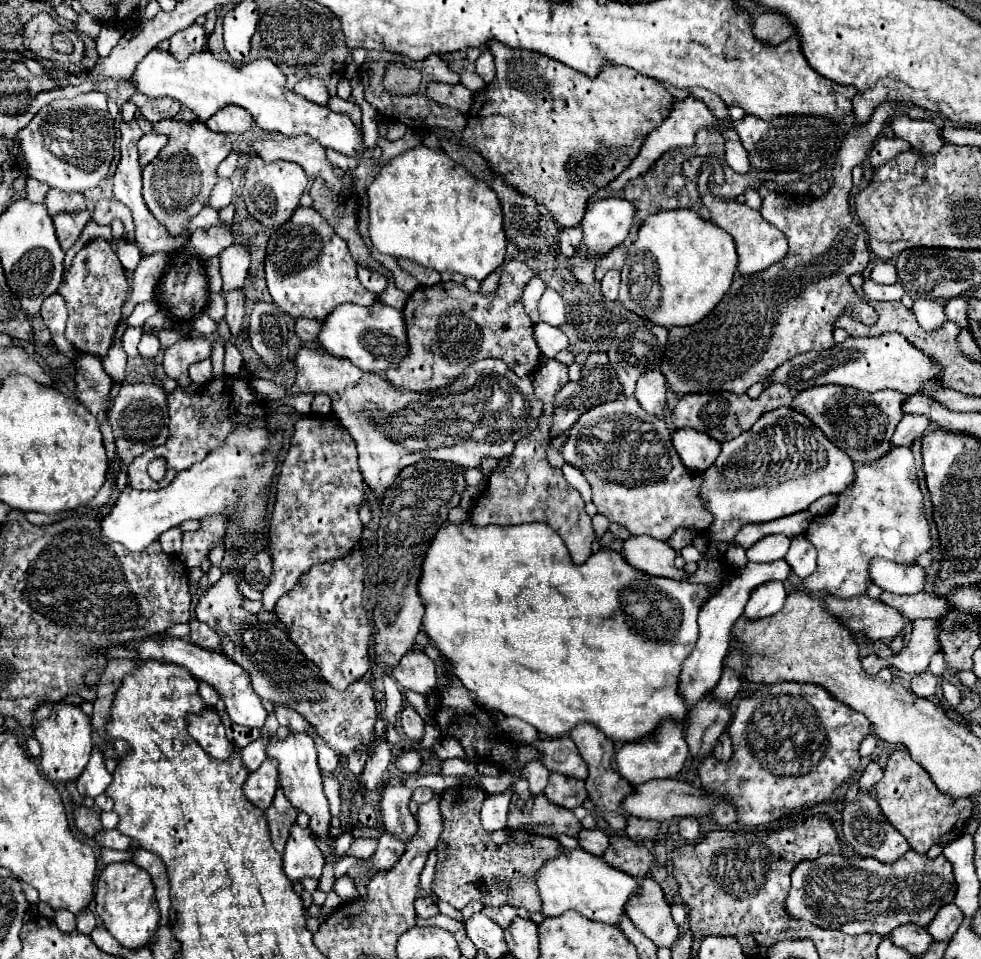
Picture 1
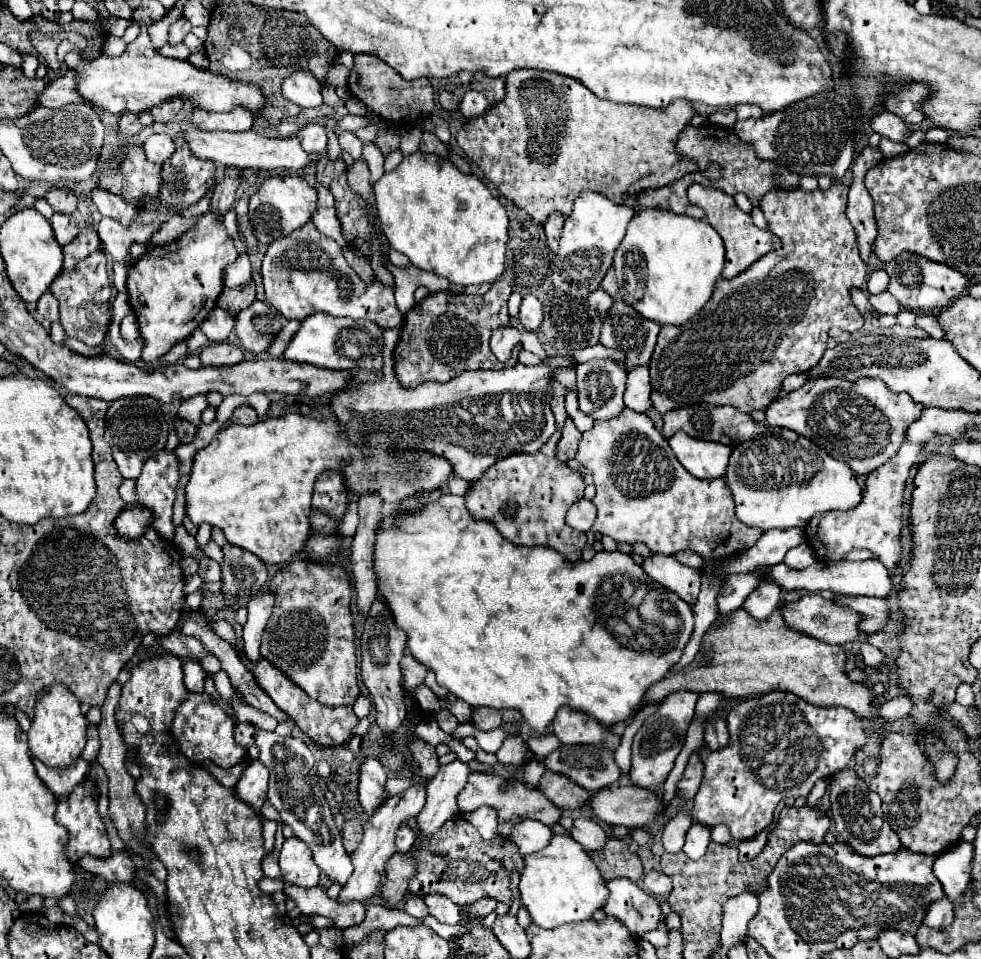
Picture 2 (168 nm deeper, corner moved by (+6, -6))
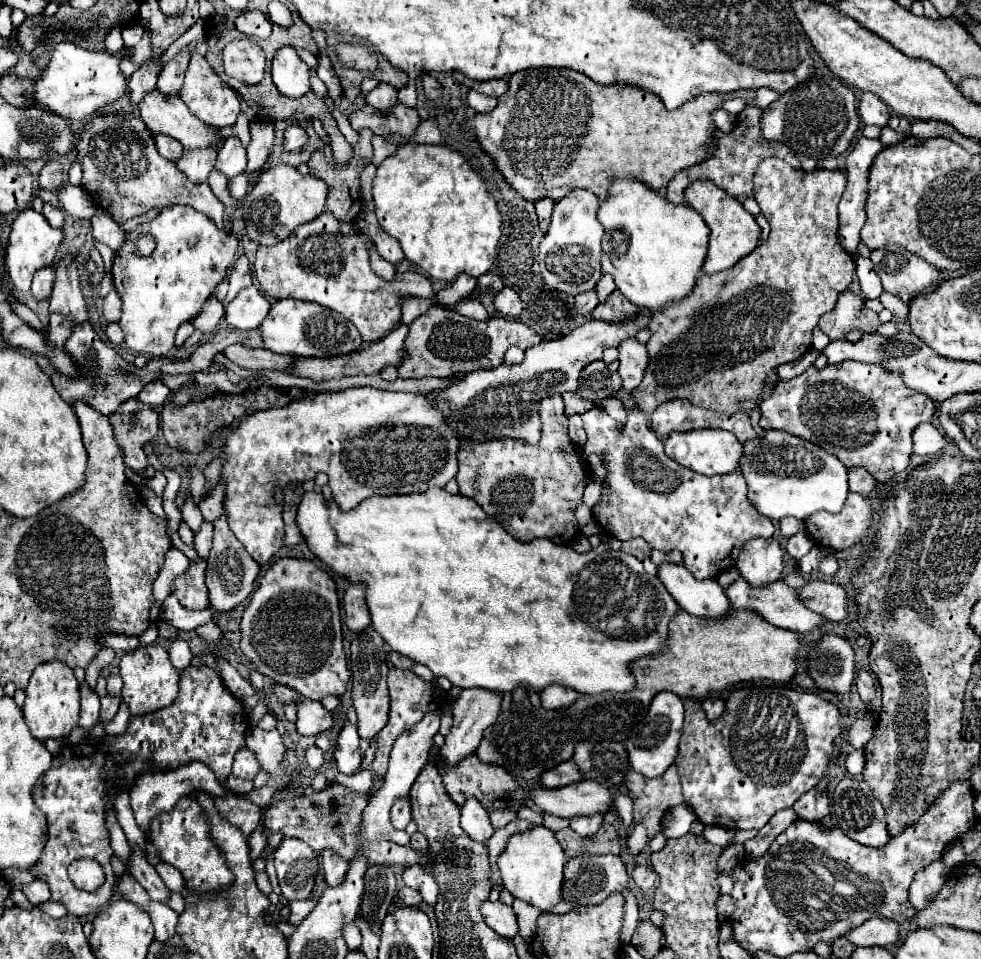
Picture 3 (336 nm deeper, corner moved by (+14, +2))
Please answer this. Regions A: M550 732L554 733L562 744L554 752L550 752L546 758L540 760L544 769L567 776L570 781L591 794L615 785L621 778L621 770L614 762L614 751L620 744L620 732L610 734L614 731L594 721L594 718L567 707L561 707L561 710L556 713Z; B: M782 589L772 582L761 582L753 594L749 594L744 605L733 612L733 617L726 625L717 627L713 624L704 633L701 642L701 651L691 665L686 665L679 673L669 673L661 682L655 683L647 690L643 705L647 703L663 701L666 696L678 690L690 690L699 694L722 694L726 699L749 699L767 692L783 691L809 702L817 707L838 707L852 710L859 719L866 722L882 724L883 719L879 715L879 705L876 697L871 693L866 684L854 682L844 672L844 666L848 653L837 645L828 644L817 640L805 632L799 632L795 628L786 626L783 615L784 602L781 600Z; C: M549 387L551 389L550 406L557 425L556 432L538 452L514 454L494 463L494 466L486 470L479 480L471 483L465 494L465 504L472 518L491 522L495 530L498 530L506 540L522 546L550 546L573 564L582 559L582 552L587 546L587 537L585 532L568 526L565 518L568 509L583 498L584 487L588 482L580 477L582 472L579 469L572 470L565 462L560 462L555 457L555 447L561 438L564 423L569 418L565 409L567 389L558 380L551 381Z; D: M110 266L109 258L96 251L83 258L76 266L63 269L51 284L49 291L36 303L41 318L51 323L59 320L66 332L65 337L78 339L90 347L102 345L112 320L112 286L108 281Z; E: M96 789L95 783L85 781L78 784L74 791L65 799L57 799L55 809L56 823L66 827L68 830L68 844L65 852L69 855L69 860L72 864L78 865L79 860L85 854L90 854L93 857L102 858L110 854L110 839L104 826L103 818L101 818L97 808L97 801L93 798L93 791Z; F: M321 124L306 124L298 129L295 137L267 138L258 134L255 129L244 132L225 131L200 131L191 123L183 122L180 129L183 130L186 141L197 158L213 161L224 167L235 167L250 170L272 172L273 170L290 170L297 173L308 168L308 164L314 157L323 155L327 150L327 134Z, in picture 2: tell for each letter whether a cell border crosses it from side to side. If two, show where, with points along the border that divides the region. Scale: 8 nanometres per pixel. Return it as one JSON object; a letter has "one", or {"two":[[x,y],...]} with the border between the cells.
{"A":{"two":[[562,744],[595,744],[613,751]]},"B":{"two":[[782,602],[764,620],[752,617],[740,607]]},"C":"one","D":{"two":[[49,290],[58,300],[59,319]]},"E":"one","F":{"two":[[295,137],[300,145],[314,156]]}}

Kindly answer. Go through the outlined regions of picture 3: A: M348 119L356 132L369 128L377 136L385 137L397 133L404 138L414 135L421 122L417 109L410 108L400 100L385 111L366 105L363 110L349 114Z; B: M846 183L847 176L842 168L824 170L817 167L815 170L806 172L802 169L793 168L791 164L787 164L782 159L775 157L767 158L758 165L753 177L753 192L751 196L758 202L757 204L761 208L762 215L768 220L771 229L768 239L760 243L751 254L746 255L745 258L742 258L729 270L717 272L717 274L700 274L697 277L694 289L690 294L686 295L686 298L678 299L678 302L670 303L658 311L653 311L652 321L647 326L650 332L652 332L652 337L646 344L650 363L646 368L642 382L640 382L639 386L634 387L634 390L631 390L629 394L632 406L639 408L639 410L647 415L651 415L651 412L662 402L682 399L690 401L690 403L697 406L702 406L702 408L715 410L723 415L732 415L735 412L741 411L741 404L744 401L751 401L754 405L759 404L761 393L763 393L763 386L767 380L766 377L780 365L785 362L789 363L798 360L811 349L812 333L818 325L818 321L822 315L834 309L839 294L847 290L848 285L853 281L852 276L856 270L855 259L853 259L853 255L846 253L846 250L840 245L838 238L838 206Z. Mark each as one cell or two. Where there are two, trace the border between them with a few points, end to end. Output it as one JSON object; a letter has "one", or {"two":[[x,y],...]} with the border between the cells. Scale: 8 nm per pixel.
{"A":"one","B":"one"}

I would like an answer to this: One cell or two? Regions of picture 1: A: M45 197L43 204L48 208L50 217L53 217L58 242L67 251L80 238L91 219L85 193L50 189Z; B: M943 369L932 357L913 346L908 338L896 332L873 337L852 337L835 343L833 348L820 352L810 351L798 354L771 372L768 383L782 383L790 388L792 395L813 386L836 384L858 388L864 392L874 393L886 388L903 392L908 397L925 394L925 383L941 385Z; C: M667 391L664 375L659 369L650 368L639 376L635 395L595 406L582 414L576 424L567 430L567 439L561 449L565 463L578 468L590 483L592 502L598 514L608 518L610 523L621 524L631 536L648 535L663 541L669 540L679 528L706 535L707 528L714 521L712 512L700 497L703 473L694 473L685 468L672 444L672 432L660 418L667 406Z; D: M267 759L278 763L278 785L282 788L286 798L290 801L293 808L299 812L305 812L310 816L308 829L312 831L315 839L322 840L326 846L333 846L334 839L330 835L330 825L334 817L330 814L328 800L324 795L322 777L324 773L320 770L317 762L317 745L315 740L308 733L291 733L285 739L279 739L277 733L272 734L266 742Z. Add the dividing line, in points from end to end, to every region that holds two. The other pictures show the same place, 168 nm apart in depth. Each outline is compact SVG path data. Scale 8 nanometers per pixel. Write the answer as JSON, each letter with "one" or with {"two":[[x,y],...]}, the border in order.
{"A":{"two":[[87,209],[73,213],[61,212],[53,217]]},"B":"one","C":{"two":[[635,395],[634,397],[637,402],[646,411],[659,416]]},"D":"one"}

